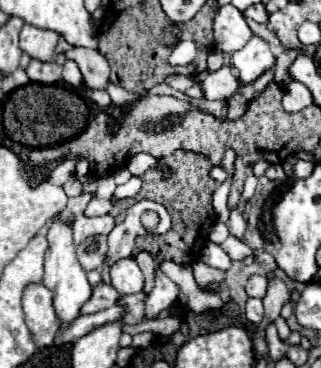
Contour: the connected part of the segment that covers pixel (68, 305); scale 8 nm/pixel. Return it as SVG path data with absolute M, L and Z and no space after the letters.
M54 219L52 227L46 233L48 237L48 251L46 251L46 263L44 263L44 285L54 293L54 311L56 317L60 319L62 325L72 323L76 317L80 317L82 305L92 297L92 287L86 279L86 271L82 271L74 251L74 241L72 241L72 229L62 221Z

